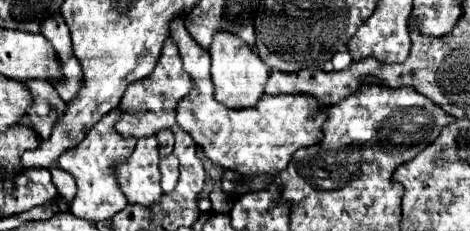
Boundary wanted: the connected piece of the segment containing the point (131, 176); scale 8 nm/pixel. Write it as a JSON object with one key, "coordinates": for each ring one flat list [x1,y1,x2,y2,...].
{"coordinates":[[140,138,128,160,116,164,116,178,128,204,140,204,146,208,148,204,156,204,164,194,158,172,158,140]]}

